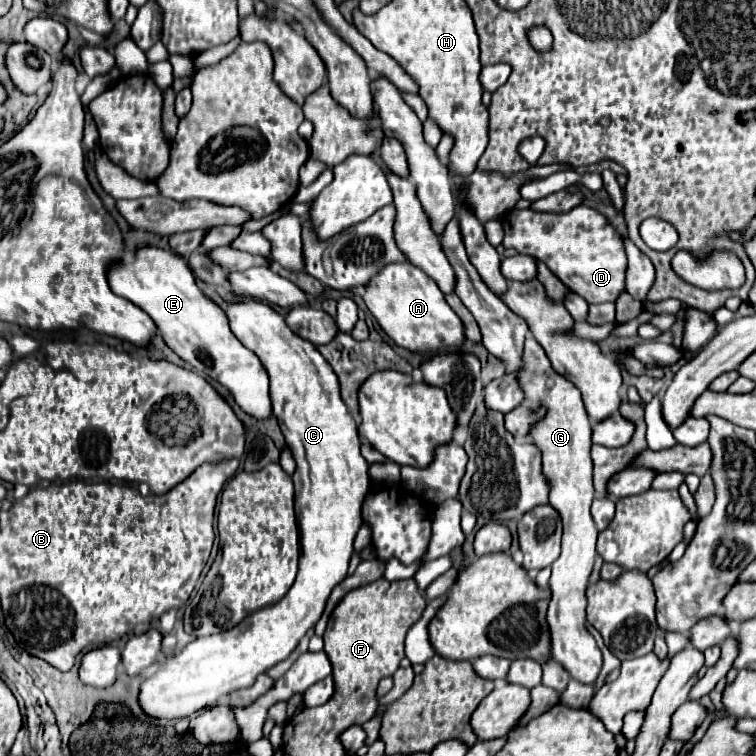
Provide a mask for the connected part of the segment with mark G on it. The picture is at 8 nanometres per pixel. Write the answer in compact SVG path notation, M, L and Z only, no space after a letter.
M527 338L523 350L523 364L517 372L519 386L525 394L523 404L537 412L545 408L545 416L533 422L527 442L535 444L541 452L543 476L549 484L549 504L557 510L563 522L563 544L561 556L551 564L551 602L547 610L547 626L551 636L551 654L561 666L569 672L571 678L593 684L599 670L601 670L601 652L595 644L595 638L585 628L585 588L587 580L593 572L593 558L595 558L595 542L597 542L597 528L589 514L593 502L593 462L591 462L591 420L583 408L581 392L563 376L553 372L549 358L545 356L543 348L537 340Z

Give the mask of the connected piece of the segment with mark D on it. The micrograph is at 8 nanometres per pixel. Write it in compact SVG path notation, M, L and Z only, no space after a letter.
M579 204L565 214L535 212L530 208L513 209L502 218L505 248L515 248L521 254L535 256L545 262L549 270L587 304L615 302L623 292L625 250L615 228L593 208Z

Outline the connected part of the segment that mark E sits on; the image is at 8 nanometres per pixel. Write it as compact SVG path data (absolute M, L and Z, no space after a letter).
M143 246L135 254L135 262L121 262L109 270L111 290L147 312L161 330L169 348L195 368L211 368L209 376L225 386L239 408L253 418L269 418L273 414L269 396L269 374L259 356L245 348L231 332L225 312L197 288L187 262L167 250Z

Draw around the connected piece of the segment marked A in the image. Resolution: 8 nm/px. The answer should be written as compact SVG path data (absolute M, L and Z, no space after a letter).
M411 262L389 264L365 286L363 300L383 332L413 354L439 354L461 348L467 340L465 324L445 302L437 284Z

